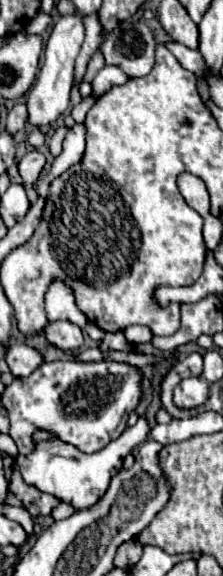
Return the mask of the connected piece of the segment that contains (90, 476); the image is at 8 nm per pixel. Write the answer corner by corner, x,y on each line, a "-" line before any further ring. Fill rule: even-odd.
144,417
138,419
134,427
128,427
116,441
110,441
102,451
96,453
80,453
74,445
64,445
62,441
50,439
50,433
36,433
36,449
30,455
18,455
16,465
22,473
26,485
36,487
44,493
68,493
68,503
76,505
76,509
92,507
108,489
110,479
122,469
124,457
138,443
146,441
150,427
-
70,491
78,491
78,501
70,497

